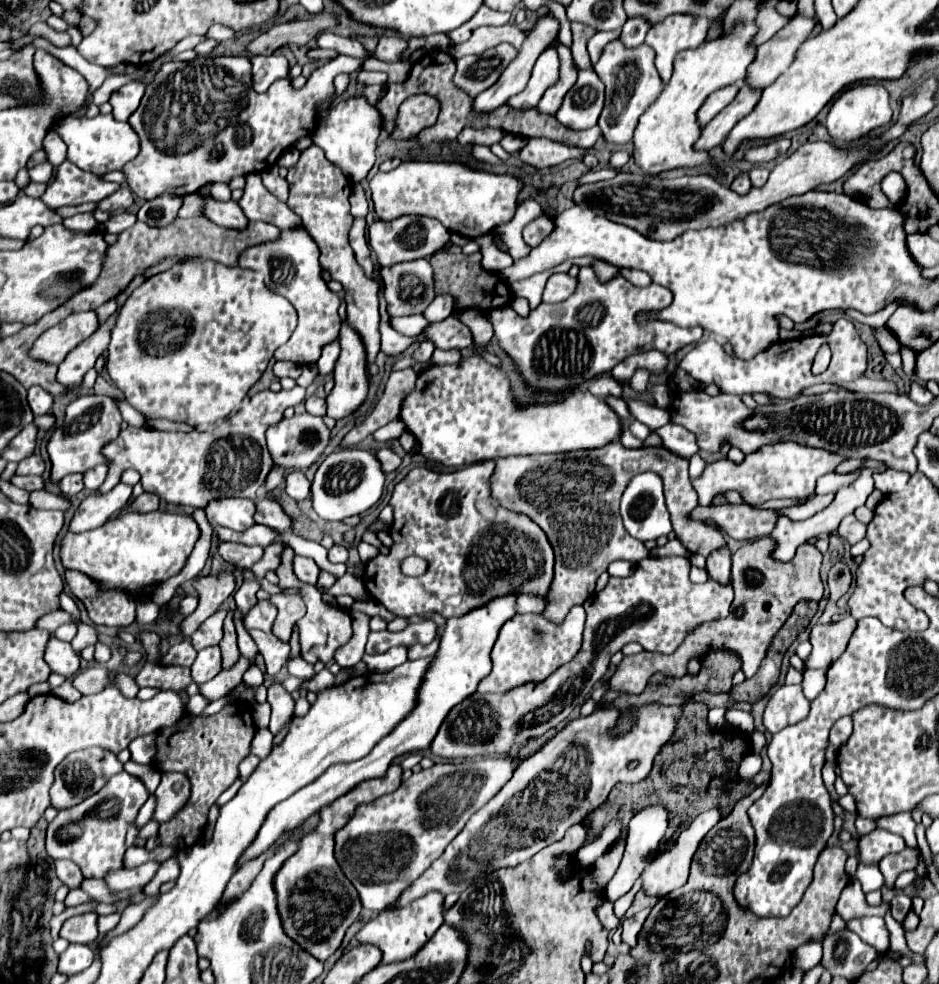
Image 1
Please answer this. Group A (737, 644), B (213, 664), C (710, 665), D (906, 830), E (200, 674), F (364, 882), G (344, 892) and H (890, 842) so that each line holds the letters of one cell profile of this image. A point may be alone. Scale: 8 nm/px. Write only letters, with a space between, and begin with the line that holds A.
A
B E
C
D
F
G
H

